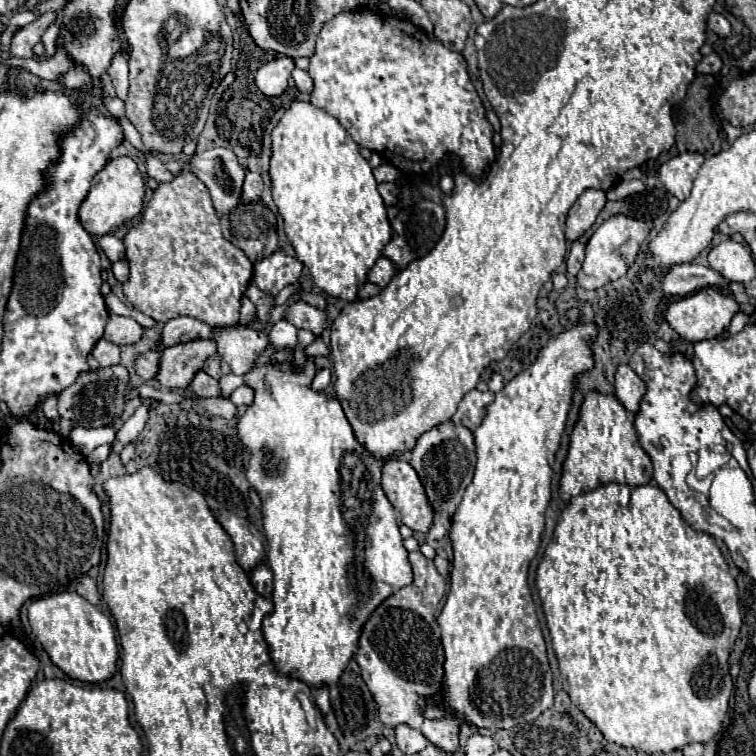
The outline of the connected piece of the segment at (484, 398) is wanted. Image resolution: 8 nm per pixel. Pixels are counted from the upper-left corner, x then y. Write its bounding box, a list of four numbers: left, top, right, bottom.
[452,389,494,431]

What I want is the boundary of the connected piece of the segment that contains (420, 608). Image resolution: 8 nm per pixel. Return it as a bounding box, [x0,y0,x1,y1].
[354,551,458,753]

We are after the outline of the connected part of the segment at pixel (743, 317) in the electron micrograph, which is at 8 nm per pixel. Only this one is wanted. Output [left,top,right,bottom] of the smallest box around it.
[729,311,749,335]

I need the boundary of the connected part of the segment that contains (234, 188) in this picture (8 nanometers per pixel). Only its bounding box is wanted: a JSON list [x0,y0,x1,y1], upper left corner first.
[190,147,246,217]

